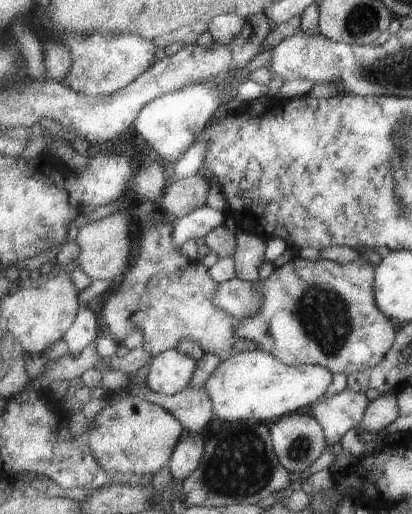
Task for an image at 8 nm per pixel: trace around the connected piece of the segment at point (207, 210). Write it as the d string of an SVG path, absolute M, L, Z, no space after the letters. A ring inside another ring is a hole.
M208 205L174 222L174 240L181 247L189 240L205 237L208 233L225 226L227 213Z

